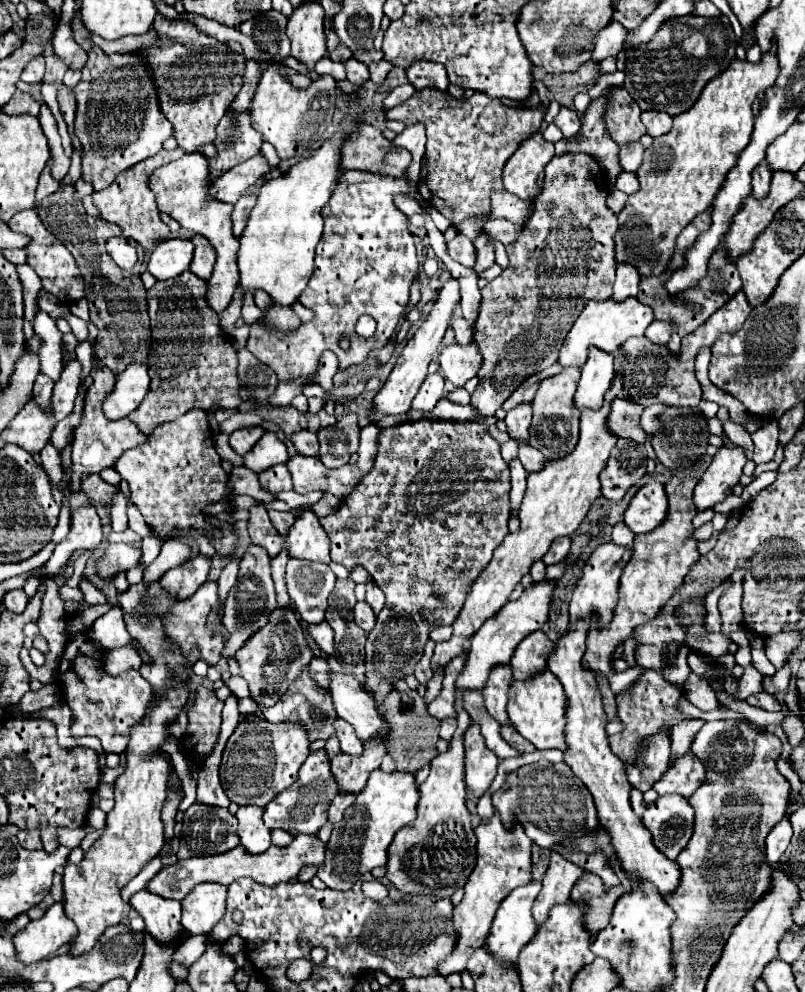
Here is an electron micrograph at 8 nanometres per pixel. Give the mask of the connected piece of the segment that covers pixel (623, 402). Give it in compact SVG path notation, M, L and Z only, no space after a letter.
M618 397L612 405L612 415L608 417L608 423L612 431L616 431L616 435L630 437L636 443L646 443L650 435L640 427L642 411L644 407L640 403L634 403L628 397Z

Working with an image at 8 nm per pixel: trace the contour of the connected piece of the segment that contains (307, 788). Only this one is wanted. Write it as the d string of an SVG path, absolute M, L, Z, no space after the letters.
M324 749L312 751L298 771L298 781L292 783L286 791L278 793L276 799L272 799L264 807L264 823L268 829L284 829L290 835L318 833L318 829L328 821L328 807L336 795L338 795L338 783L332 777L328 753Z

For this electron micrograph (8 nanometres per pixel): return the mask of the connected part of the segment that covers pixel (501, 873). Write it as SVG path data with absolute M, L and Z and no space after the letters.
M494 813L490 819L482 819L478 827L474 829L478 845L476 845L476 867L472 875L468 877L464 885L464 899L456 907L456 933L460 935L460 943L456 943L456 951L440 965L440 975L460 973L466 969L466 961L474 953L476 947L482 947L492 919L496 915L496 909L500 901L508 895L508 891L528 883L532 879L530 875L530 847L532 839L524 833L524 827L520 823L514 823L510 829L506 829L500 821L500 817Z

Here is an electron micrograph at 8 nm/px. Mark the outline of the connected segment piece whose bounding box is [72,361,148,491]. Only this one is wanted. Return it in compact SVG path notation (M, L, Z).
M98 361L98 365L102 365L102 369L92 371L94 383L86 393L84 413L82 413L80 425L76 427L76 433L74 433L74 443L72 443L72 491L80 489L80 475L84 475L84 473L100 473L102 469L114 467L116 459L124 451L148 443L148 435L144 435L134 421L130 421L130 419L118 419L118 421L106 419L106 415L102 411L102 403L112 393L116 377L112 375L112 371L108 371L104 367L104 363Z

